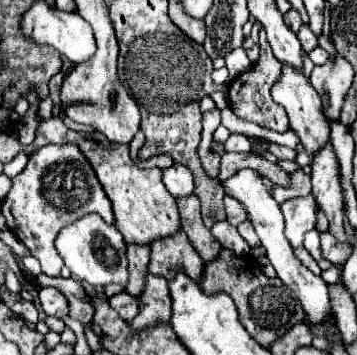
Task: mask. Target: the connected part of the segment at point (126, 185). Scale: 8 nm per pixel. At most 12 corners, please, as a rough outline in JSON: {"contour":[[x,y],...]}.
{"contour":[[60,117],[40,123],[28,153],[78,143],[112,201],[126,243],[178,233],[176,199],[160,169],[128,145],[80,139]]}

